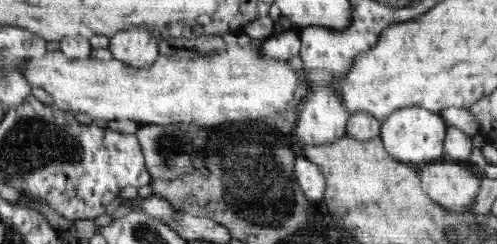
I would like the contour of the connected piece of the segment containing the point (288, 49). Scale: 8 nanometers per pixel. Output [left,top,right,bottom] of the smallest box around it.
[260,30,301,59]

